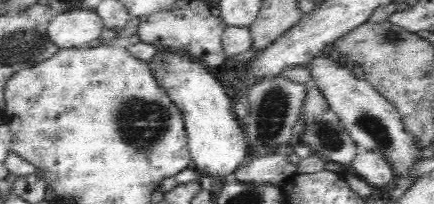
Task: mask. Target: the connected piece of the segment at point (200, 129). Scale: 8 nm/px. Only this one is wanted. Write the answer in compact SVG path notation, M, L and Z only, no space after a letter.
M156 46L156 54L148 66L166 89L170 100L181 111L194 169L211 180L224 176L231 180L234 172L246 160L248 141L224 86L201 62L161 46Z

